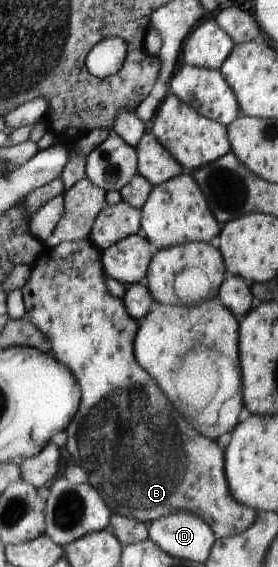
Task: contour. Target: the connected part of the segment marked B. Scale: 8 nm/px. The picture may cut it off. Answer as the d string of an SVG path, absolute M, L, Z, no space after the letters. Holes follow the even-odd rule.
M89 238L60 243L53 249L44 247L30 266L29 282L19 288L30 322L48 336L50 353L68 366L80 386L80 408L72 424L66 428L68 452L88 474L88 483L100 493L111 513L142 521L149 526L153 520L165 515L196 512L211 526L216 537L241 534L254 524L257 511L241 505L228 490L224 476L224 453L215 438L209 438L200 430L200 434L196 434L160 392L159 384L138 364L133 346L139 322L128 314L120 298L108 292L104 282L107 275L102 266L102 253ZM194 488L208 488L212 496L210 508L192 508Z

